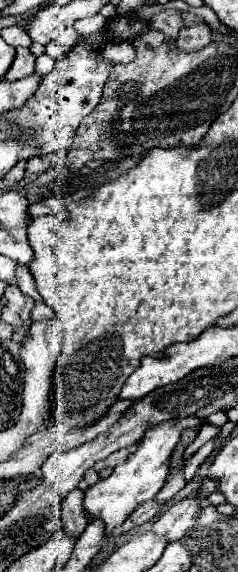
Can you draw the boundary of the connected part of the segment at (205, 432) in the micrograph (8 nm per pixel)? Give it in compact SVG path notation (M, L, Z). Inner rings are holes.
M206 422L202 428L200 428L200 432L198 432L198 436L196 436L196 440L188 446L184 452L184 459L190 460L190 456L194 454L194 452L198 452L208 440L212 440L212 438L216 438L220 434L220 428L218 426L214 426L214 424L210 424L210 422Z

